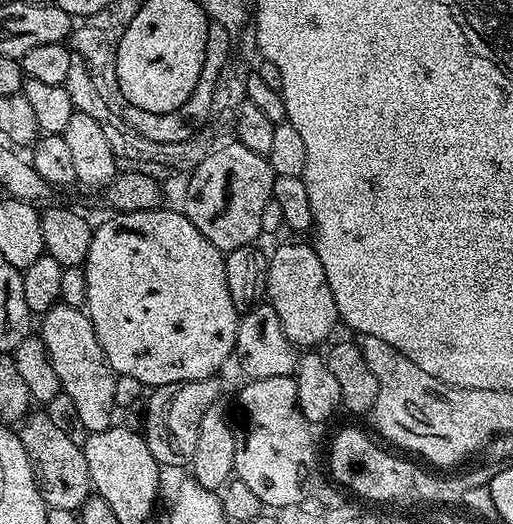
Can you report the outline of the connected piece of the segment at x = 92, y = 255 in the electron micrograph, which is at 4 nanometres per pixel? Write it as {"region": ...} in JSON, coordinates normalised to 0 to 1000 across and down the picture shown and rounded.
{"region":[[[300,399],[300,401],[288,401],[288,403],[238,403],[238,405],[234,405],[234,406],[220,406],[220,412],[216,412],[216,414],[214,414],[214,418],[212,418],[212,420],[209,420],[209,422],[207,422],[207,426],[197,426],[197,427],[193,427],[193,429],[191,429],[191,427],[187,427],[187,431],[183,431],[183,433],[181,433],[181,450],[179,450],[179,452],[177,452],[177,475],[170,475],[170,498],[168,498],[168,500],[166,500],[166,508],[164,508],[164,511],[166,511],[166,527],[168,527],[168,529],[170,529],[170,574],[168,574],[168,576],[166,576],[166,584],[164,584],[164,592],[166,592],[166,594],[168,594],[168,595],[170,595],[170,599],[172,599],[172,605],[173,605],[173,611],[175,611],[175,613],[177,613],[177,620],[179,620],[179,622],[181,622],[181,626],[183,626],[183,628],[185,628],[185,643],[193,643],[193,658],[195,658],[195,660],[197,660],[197,664],[199,664],[199,666],[201,666],[201,674],[203,674],[203,676],[205,676],[205,685],[207,685],[207,689],[209,689],[209,691],[212,691],[212,700],[214,700],[214,704],[218,704],[218,708],[222,708],[222,712],[226,712],[226,714],[228,714],[228,716],[246,716],[246,718],[248,718],[248,719],[263,719],[263,721],[267,721],[267,725],[271,725],[271,729],[275,729],[275,731],[277,731],[277,735],[281,735],[281,737],[283,737],[283,739],[285,739],[285,740],[290,740],[290,742],[296,742],[296,740],[300,740],[300,739],[316,739],[316,737],[318,737],[318,735],[333,735],[333,733],[335,733],[335,731],[363,731],[363,729],[365,729],[365,727],[380,727],[380,725],[382,725],[382,723],[405,723],[405,721],[409,721],[409,719],[415,719],[415,718],[421,718],[421,716],[423,716],[423,714],[425,714],[425,710],[423,710],[423,706],[427,706],[427,704],[429,704],[429,700],[431,700],[431,698],[435,698],[435,697],[437,697],[437,693],[439,693],[439,691],[442,691],[442,689],[444,689],[444,685],[446,685],[446,691],[448,691],[448,685],[450,685],[450,679],[452,679],[452,677],[454,677],[454,660],[456,660],[456,658],[458,658],[458,651],[460,651],[460,649],[462,649],[462,620],[464,620],[464,615],[466,615],[466,595],[464,595],[464,590],[462,590],[462,584],[458,584],[458,582],[456,582],[456,578],[454,578],[454,576],[452,576],[452,574],[450,574],[450,559],[448,559],[448,557],[446,557],[446,553],[444,553],[444,552],[442,552],[442,521],[441,521],[441,519],[439,519],[439,487],[437,487],[437,485],[435,485],[435,483],[433,483],[433,479],[431,479],[431,477],[429,477],[429,475],[425,475],[425,471],[421,471],[421,469],[419,469],[419,468],[411,468],[411,460],[404,460],[404,452],[396,452],[396,445],[388,445],[388,437],[380,437],[380,429],[372,429],[372,422],[370,422],[370,420],[368,420],[368,416],[365,416],[365,412],[363,412],[363,410],[359,410],[359,408],[357,408],[357,406],[355,406],[355,405],[353,405],[353,403],[351,403],[351,401],[345,401],[345,403],[314,403],[314,401],[316,401],[316,399]]]}

